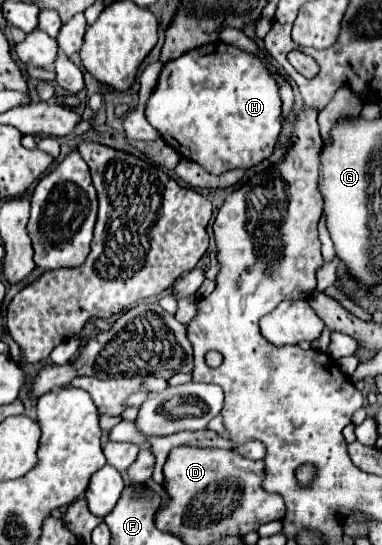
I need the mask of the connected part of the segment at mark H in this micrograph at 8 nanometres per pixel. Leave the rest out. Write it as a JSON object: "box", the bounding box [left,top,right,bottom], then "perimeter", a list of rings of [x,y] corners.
{"box":[145,43,281,175],"perimeter":[[[211,43],[165,63],[159,83],[147,101],[145,117],[181,157],[199,163],[211,175],[223,175],[231,169],[249,169],[273,153],[281,131],[281,105],[279,85],[257,57],[233,45]]]}

